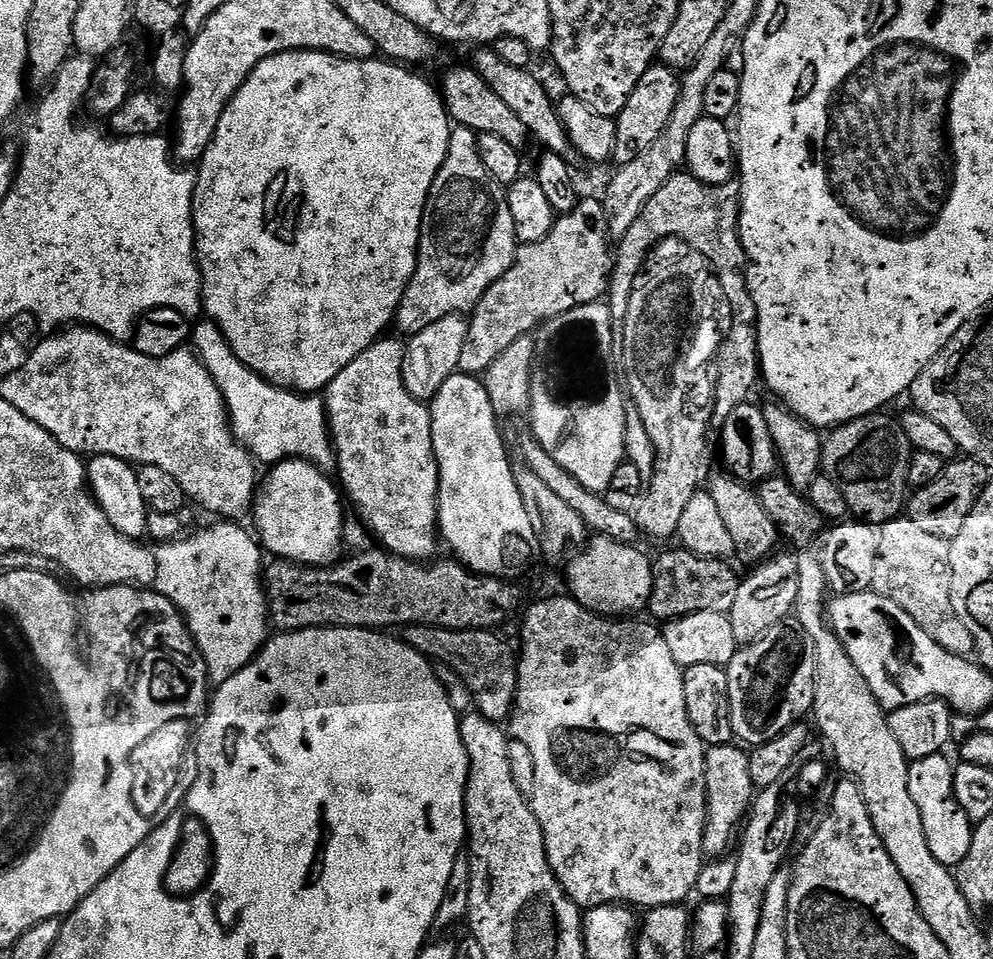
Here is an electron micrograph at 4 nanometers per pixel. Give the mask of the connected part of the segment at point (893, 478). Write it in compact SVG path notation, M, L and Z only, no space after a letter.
M883 411L873 412L871 416L863 416L857 420L851 420L848 424L842 424L838 428L831 429L824 440L823 471L852 499L853 513L869 512L866 516L867 523L881 525L893 519L895 508L903 509L906 504L905 497L900 497L900 491L905 491L908 479L908 467L914 451L910 438L906 436L906 430L900 425L899 419L894 415L884 416Z

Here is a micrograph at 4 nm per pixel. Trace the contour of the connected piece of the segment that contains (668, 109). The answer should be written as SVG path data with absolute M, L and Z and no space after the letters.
M663 62L653 63L652 67L638 78L638 86L634 94L630 94L630 102L615 117L617 128L617 141L614 142L614 154L612 160L617 165L629 164L638 158L638 154L646 154L650 146L654 146L658 136L666 130L667 122L670 121L674 106L679 101L681 77L677 69L668 67Z

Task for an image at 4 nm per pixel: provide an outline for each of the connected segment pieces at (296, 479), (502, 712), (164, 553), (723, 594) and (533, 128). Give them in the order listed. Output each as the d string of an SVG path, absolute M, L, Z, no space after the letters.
M299 458L295 460L281 460L279 464L275 465L271 469L272 472L268 477L261 479L258 484L258 495L254 501L254 517L256 516L256 528L258 533L258 540L261 545L269 553L273 552L273 557L279 558L284 562L291 562L294 564L306 564L309 566L331 566L341 559L342 553L340 553L340 543L344 540L344 508L340 505L340 496L342 500L342 492L338 487L337 481L328 477L329 473L325 469L310 463L308 460L301 460Z
M409 624L403 629L402 639L411 648L416 648L429 660L450 666L472 691L475 709L488 720L504 722L511 717L516 706L518 686L518 656L495 631L450 630L436 624Z
M216 522L213 528L155 549L155 591L180 609L216 686L256 659L270 636L265 553L257 537L236 524Z
M676 546L673 552L664 552L660 557L655 557L652 596L648 599L647 611L652 611L660 622L699 612L731 612L734 598L738 598L741 577L736 576L735 570L728 564L731 563L720 558L699 556L683 546Z
M492 46L481 47L477 52L480 53L477 54L476 61L474 61L476 72L482 74L482 78L486 78L486 82L490 86L490 90L494 90L494 94L498 94L498 98L502 98L502 102L506 102L506 106L510 106L510 110L514 110L514 114L518 114L518 119L526 126L529 137L535 143L537 140L543 145L542 148L549 152L565 158L575 157L577 155L576 147L572 145L571 138L564 129L557 101L552 101L551 94L544 89L543 82L532 73L532 70L510 66L510 62L506 62L506 58L498 55L495 47Z

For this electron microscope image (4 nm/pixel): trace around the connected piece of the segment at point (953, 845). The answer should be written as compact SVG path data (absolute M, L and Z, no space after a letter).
M947 755L931 756L909 763L908 777L910 778L910 798L918 805L918 814L922 814L922 830L926 830L926 842L930 842L930 850L938 862L942 862L950 869L955 869L970 854L972 845L972 830L974 821L968 817L966 810L958 804L958 798L954 794L954 774L956 769L953 761L947 760Z

